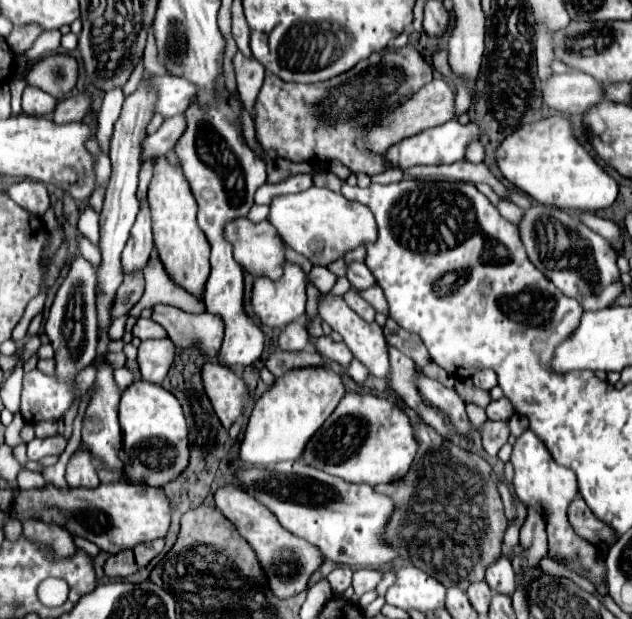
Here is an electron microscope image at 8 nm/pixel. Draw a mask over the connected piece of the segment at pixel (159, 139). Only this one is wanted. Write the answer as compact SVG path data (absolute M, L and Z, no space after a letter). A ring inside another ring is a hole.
M182 114L174 116L174 118L166 118L164 124L158 128L158 132L150 134L146 140L144 140L144 154L142 154L142 160L144 158L150 158L154 154L160 154L164 156L170 148L174 148L174 144L178 142L178 138L182 136L182 132L186 130L186 118Z

